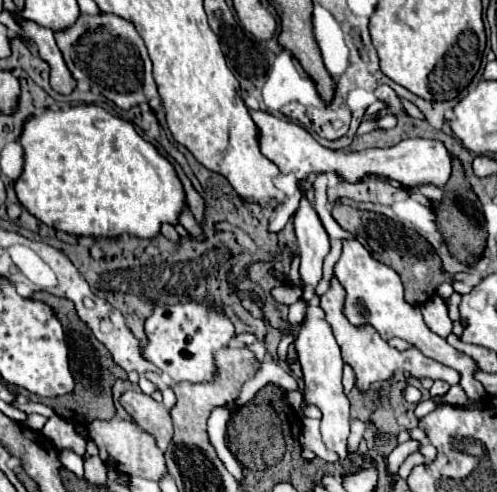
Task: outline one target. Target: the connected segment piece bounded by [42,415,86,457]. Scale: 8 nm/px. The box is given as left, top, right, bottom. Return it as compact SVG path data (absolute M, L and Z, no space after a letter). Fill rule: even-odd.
M58 415L50 417L42 429L42 435L56 447L56 449L70 449L78 455L86 455L86 439L80 437L74 429L72 421L66 421Z

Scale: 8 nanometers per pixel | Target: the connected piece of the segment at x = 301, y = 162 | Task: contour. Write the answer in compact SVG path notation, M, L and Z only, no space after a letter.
M250 111L254 123L260 129L260 149L262 153L278 165L282 173L294 173L298 179L298 187L308 181L312 173L334 173L346 183L360 183L366 177L382 177L394 179L402 185L418 185L418 183L434 183L446 185L452 173L450 155L442 141L432 139L404 139L390 149L366 149L360 153L354 151L330 151L322 147L306 129L278 119L266 111Z

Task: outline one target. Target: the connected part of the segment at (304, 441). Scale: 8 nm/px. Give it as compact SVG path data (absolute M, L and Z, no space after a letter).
M320 419L302 420L302 432L299 436L299 442L302 448L311 450L318 458L332 461L332 463L338 461L338 455L334 451L328 451L322 443Z

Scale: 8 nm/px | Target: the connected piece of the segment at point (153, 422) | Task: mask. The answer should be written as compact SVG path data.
M142 391L124 393L120 403L132 415L132 419L140 427L144 427L144 431L156 435L160 449L166 449L170 445L174 427L172 427L170 411L162 403L156 403L150 395L144 395Z

